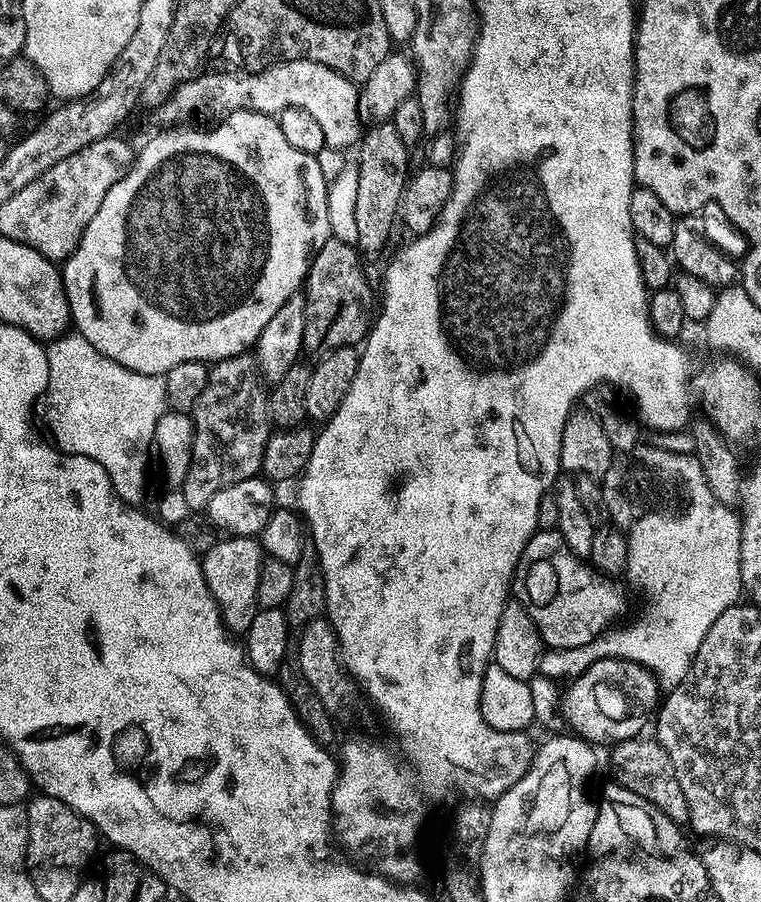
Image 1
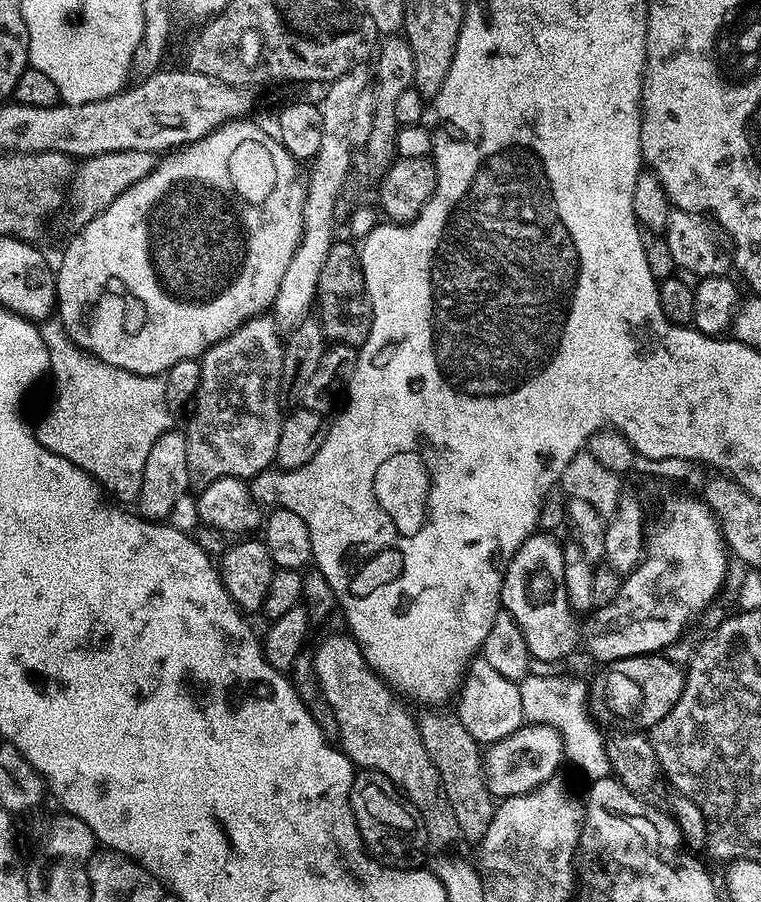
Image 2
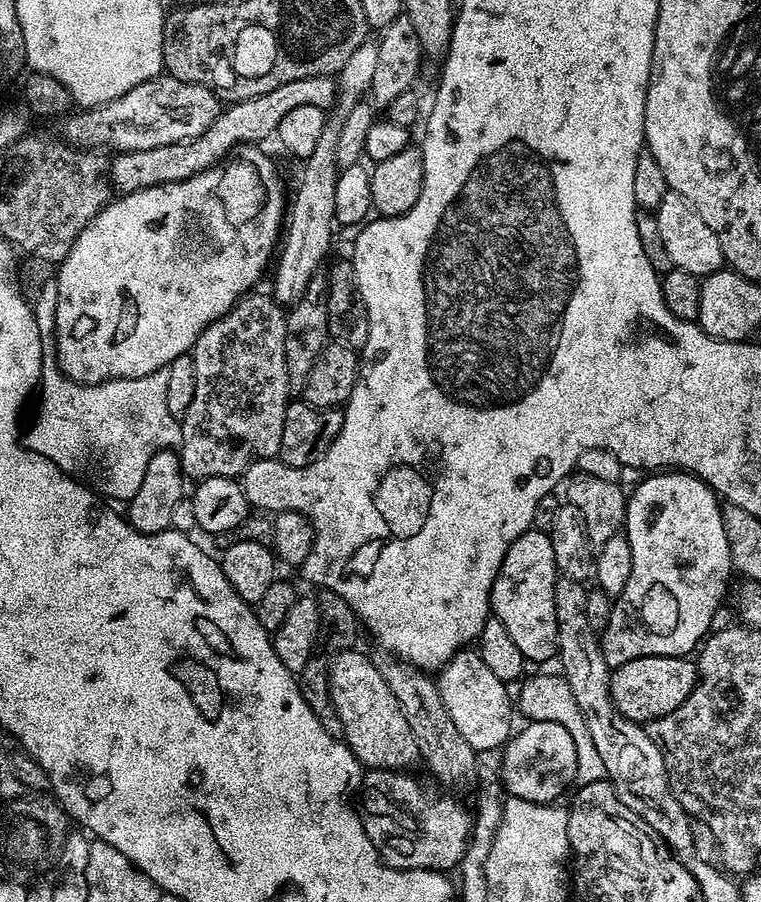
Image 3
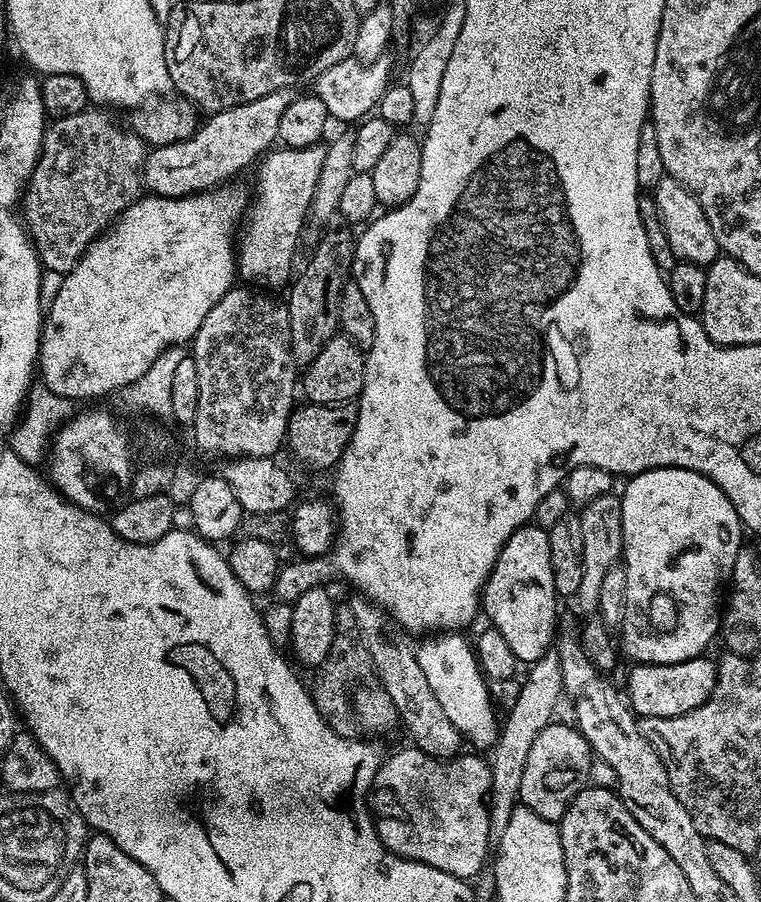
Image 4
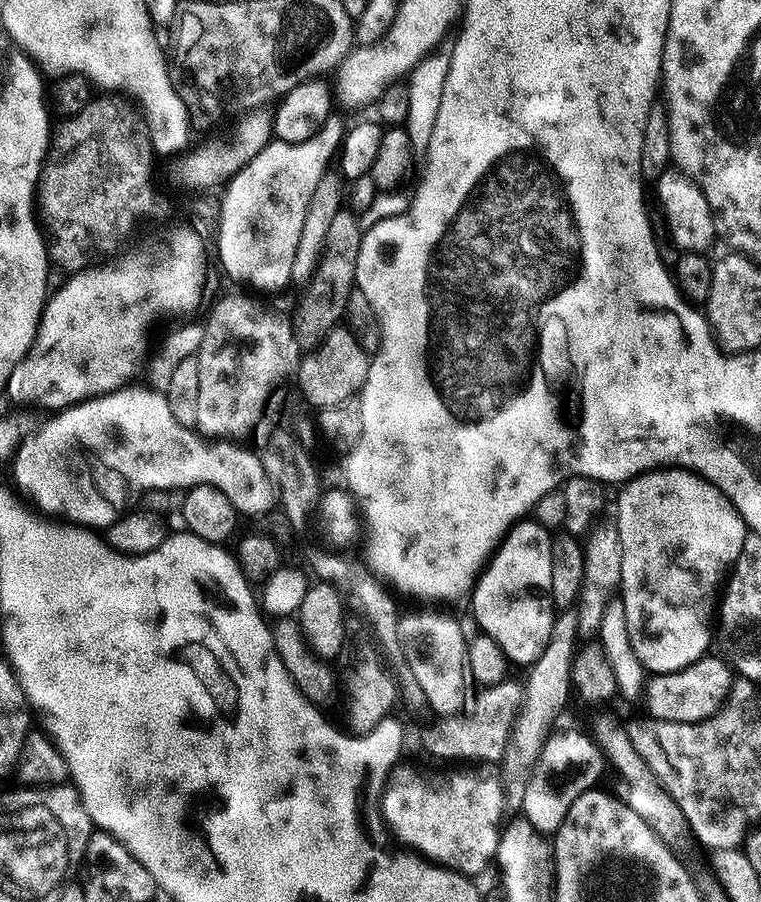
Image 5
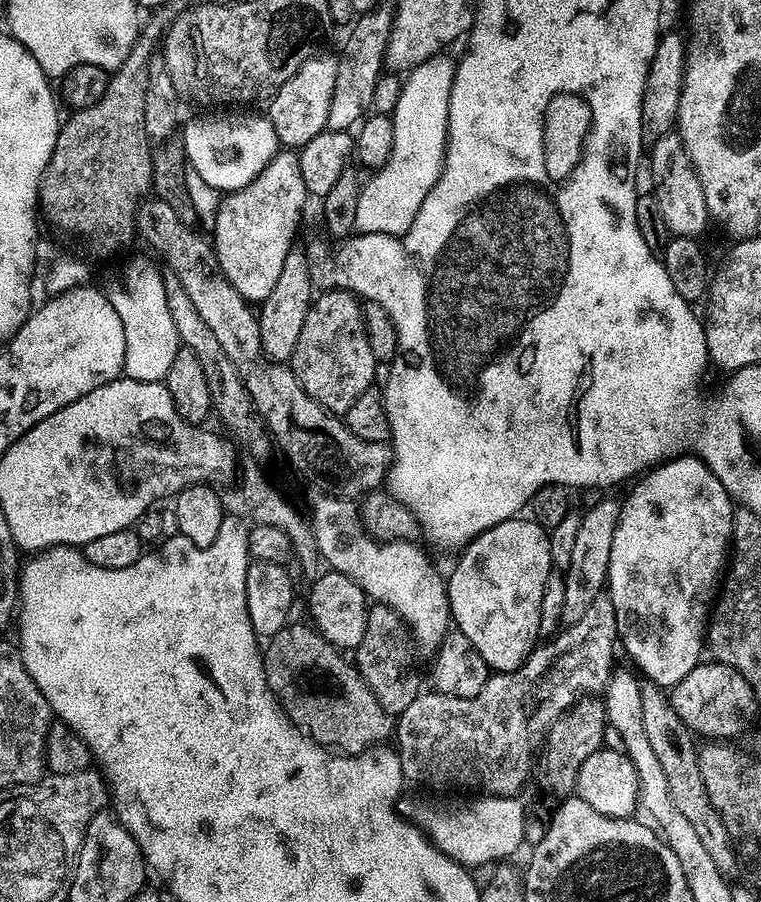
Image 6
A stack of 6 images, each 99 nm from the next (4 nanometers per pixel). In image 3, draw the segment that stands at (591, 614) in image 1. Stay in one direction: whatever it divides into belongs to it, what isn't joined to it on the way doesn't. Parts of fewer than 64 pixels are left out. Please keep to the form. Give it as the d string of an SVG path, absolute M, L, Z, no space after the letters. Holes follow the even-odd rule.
M523 532L510 546L492 587L491 611L506 626L506 634L514 638L514 646L522 650L525 661L553 659L556 652L556 607L554 594L558 573L549 533Z

